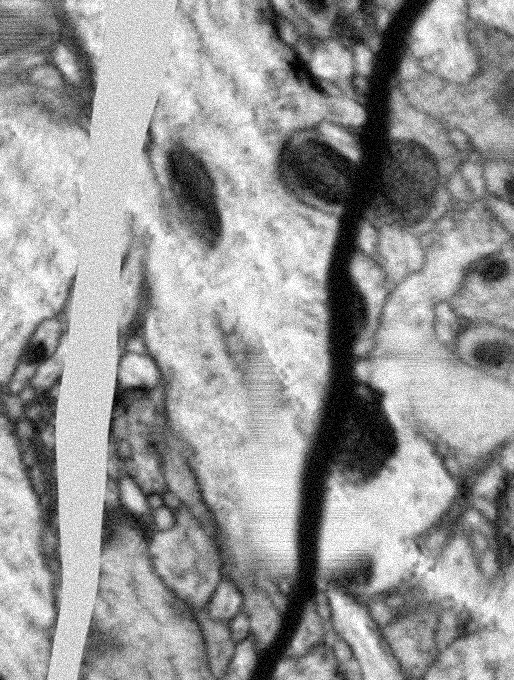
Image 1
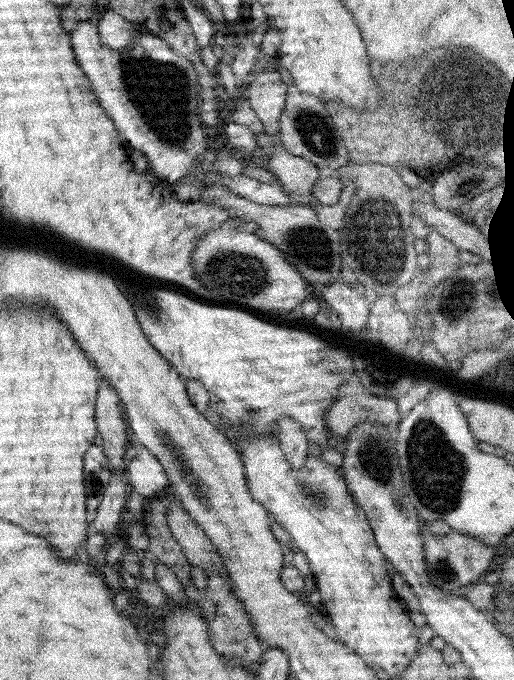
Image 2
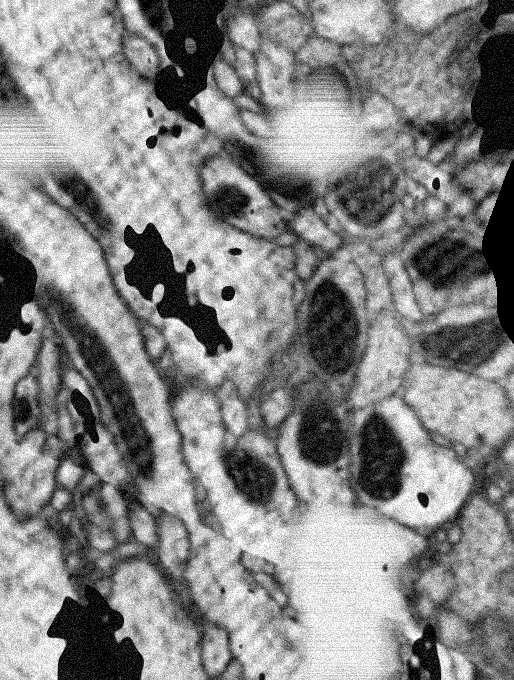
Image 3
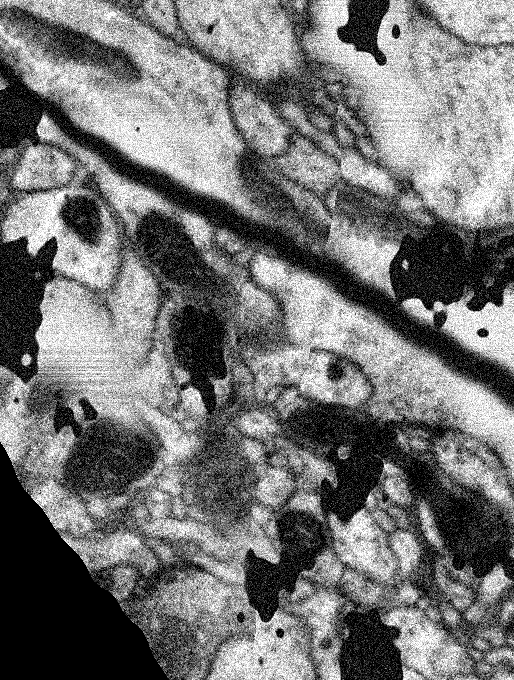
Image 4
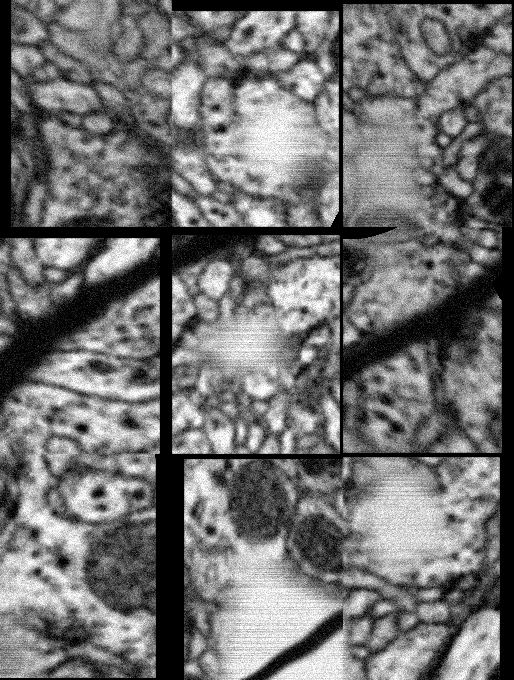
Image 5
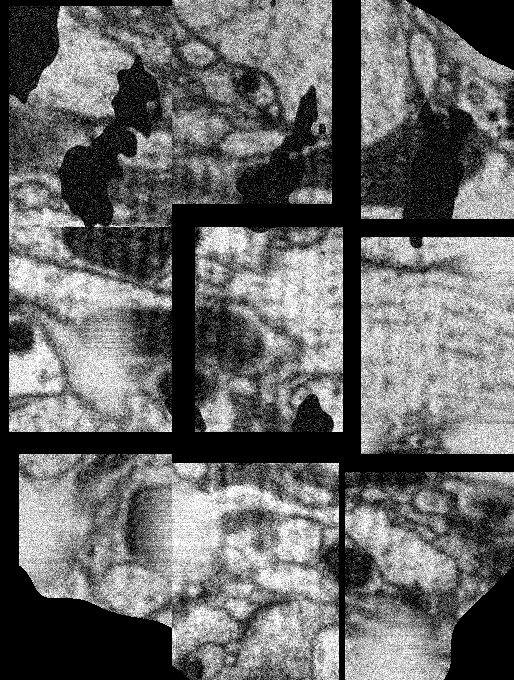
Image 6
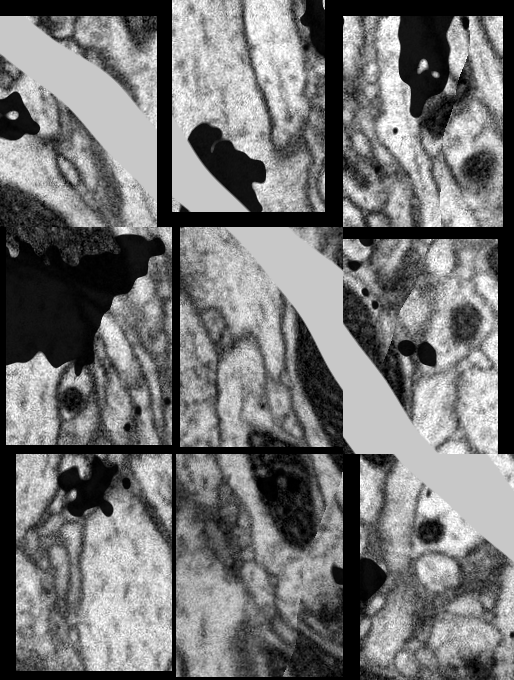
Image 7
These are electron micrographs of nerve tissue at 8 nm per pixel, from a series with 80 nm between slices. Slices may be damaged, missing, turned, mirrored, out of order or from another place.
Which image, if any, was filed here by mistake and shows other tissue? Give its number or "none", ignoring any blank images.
5

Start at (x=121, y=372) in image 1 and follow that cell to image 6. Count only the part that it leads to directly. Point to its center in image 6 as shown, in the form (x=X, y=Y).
(x=237, y=144)

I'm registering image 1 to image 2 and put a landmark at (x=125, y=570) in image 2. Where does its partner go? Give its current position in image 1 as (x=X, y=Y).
(x=35, y=435)

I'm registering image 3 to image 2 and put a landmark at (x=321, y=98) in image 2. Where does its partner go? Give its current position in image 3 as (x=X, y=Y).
(x=340, y=52)

